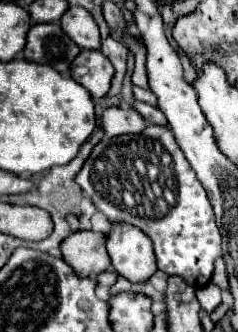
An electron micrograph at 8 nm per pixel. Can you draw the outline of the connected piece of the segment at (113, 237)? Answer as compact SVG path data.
M111 223L105 241L113 269L125 279L141 283L157 271L151 239L147 239L147 235L143 235L135 225Z

